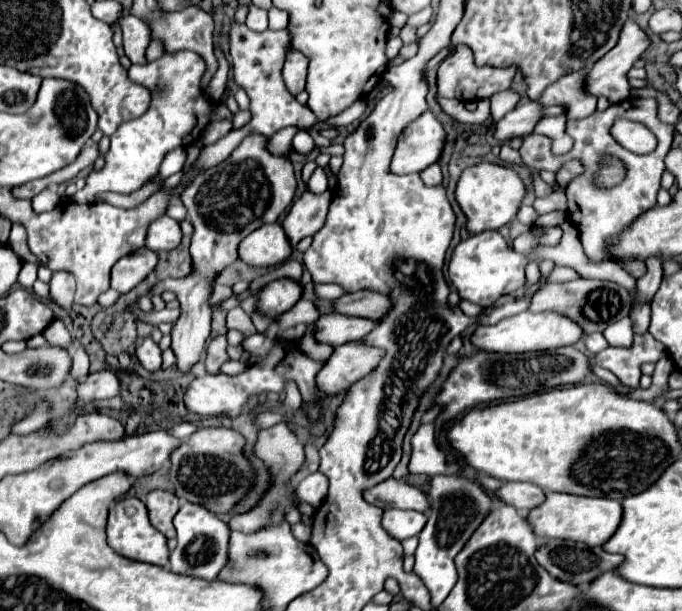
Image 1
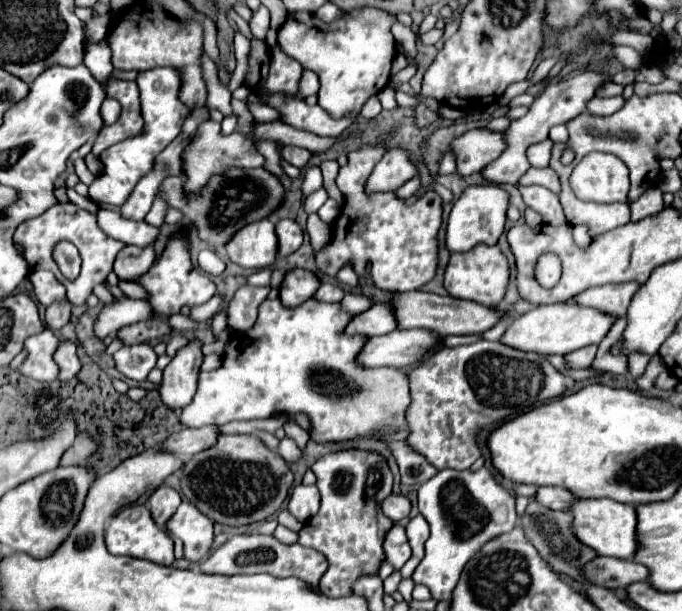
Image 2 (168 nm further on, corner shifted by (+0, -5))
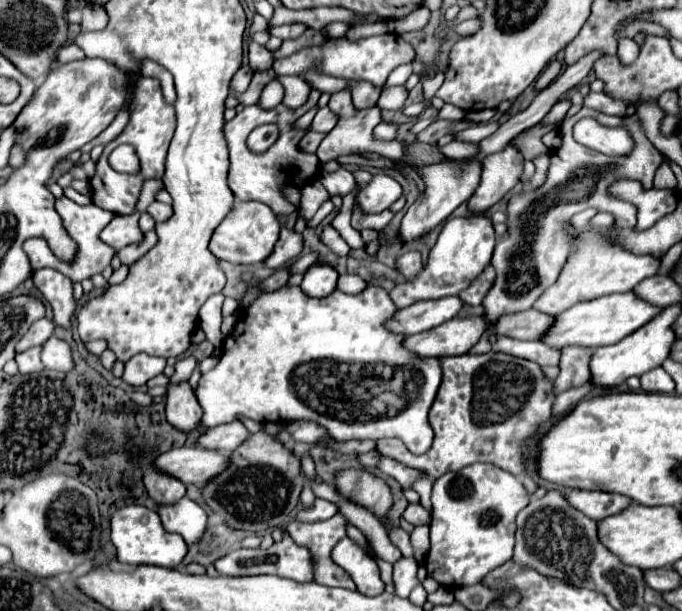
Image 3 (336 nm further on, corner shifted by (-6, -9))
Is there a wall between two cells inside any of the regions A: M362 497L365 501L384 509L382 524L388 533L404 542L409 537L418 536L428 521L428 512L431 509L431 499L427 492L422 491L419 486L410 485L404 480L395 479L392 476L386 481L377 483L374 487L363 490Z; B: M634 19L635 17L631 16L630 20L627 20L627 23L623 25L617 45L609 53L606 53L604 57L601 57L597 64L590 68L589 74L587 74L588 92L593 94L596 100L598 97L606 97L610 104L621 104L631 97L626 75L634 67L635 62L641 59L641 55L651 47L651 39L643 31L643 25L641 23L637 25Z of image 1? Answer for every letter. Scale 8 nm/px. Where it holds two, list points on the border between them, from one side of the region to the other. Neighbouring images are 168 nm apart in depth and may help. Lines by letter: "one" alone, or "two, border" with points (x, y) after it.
A: two, border (384, 510), (392, 506), (426, 513)
B: one

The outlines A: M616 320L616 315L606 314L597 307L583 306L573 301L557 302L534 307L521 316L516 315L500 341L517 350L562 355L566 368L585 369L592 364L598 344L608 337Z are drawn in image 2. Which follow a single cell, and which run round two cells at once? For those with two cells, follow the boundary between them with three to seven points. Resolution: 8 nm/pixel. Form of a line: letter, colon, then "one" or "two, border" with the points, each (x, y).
A: two, border (597, 345), (584, 345), (562, 355)

